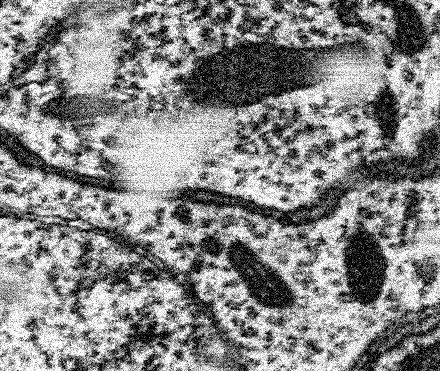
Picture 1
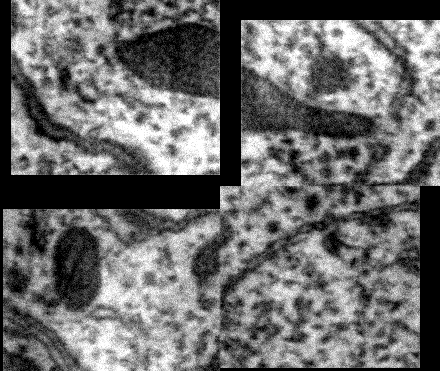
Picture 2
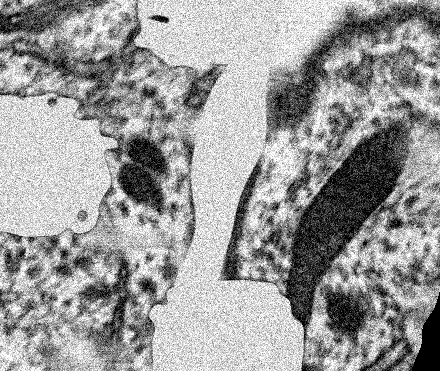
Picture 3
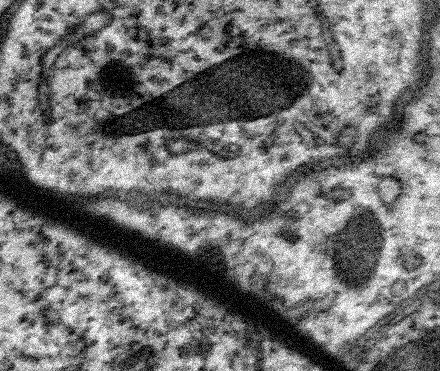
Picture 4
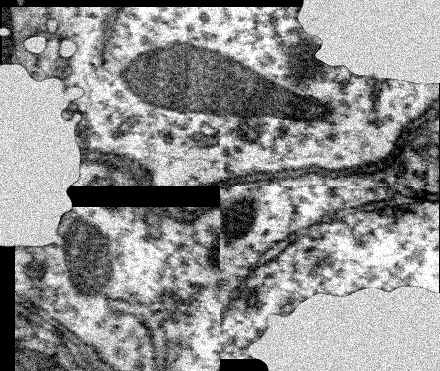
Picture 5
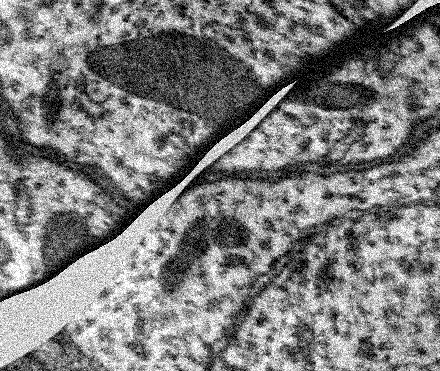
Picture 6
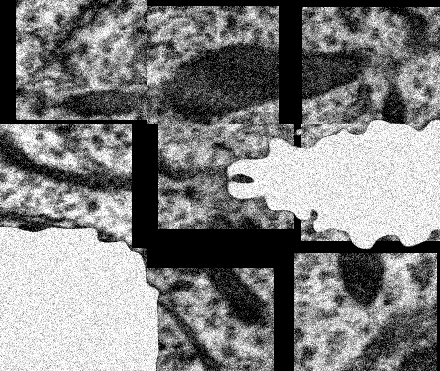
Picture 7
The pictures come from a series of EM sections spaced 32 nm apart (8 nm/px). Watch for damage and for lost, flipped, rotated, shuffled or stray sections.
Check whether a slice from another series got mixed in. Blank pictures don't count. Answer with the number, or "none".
none

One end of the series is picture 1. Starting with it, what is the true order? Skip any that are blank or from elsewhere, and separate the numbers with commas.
1, 7, 6, 2, 3, 5, 4

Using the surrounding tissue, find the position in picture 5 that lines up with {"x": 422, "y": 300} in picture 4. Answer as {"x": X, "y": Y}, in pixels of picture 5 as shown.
{"x": 25, "y": 309}

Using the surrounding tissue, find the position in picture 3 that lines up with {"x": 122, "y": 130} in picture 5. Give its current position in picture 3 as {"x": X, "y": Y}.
{"x": 341, "y": 115}

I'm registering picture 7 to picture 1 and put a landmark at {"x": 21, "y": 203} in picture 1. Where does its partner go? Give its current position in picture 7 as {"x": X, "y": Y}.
{"x": 6, "y": 203}

